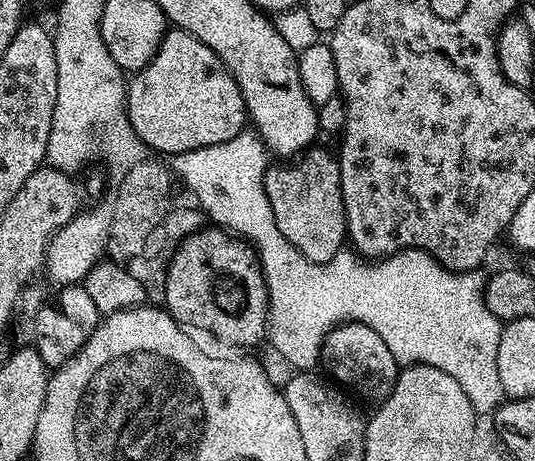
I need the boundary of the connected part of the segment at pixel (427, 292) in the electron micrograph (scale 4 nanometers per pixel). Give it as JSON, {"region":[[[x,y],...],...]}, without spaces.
{"region":[[[243,129],[236,137],[232,137],[232,141],[224,141],[220,145],[208,145],[204,149],[192,149],[183,155],[175,155],[172,159],[172,171],[175,176],[182,178],[182,183],[195,195],[197,206],[204,212],[207,220],[211,224],[217,225],[219,228],[225,229],[227,232],[233,233],[235,236],[247,240],[251,247],[258,252],[258,264],[262,267],[262,276],[266,278],[266,295],[270,299],[268,308],[268,343],[269,346],[275,347],[280,351],[281,356],[288,361],[294,369],[299,372],[306,373],[311,369],[317,368],[320,363],[322,354],[322,342],[324,337],[333,327],[339,327],[342,323],[363,323],[368,325],[368,329],[376,329],[376,333],[380,333],[384,345],[388,345],[388,349],[392,349],[392,357],[398,360],[399,364],[409,365],[412,363],[423,363],[424,365],[432,365],[432,369],[440,369],[440,373],[448,373],[448,377],[453,377],[456,385],[460,385],[460,389],[464,389],[464,393],[468,393],[468,401],[472,401],[472,409],[479,416],[493,416],[494,412],[502,406],[504,396],[502,386],[500,385],[500,373],[496,369],[496,349],[500,349],[500,333],[504,326],[501,319],[497,319],[488,309],[484,301],[484,289],[486,288],[487,276],[481,270],[476,271],[450,271],[446,267],[442,267],[432,258],[426,251],[398,251],[395,255],[387,255],[377,261],[363,261],[353,250],[343,249],[336,253],[336,257],[332,257],[332,261],[327,263],[309,263],[307,259],[303,259],[301,253],[288,242],[280,233],[280,229],[276,229],[276,217],[272,217],[272,207],[268,205],[268,197],[264,189],[264,181],[262,178],[266,175],[268,166],[268,152],[265,143],[258,137],[258,132],[253,129]]]}

